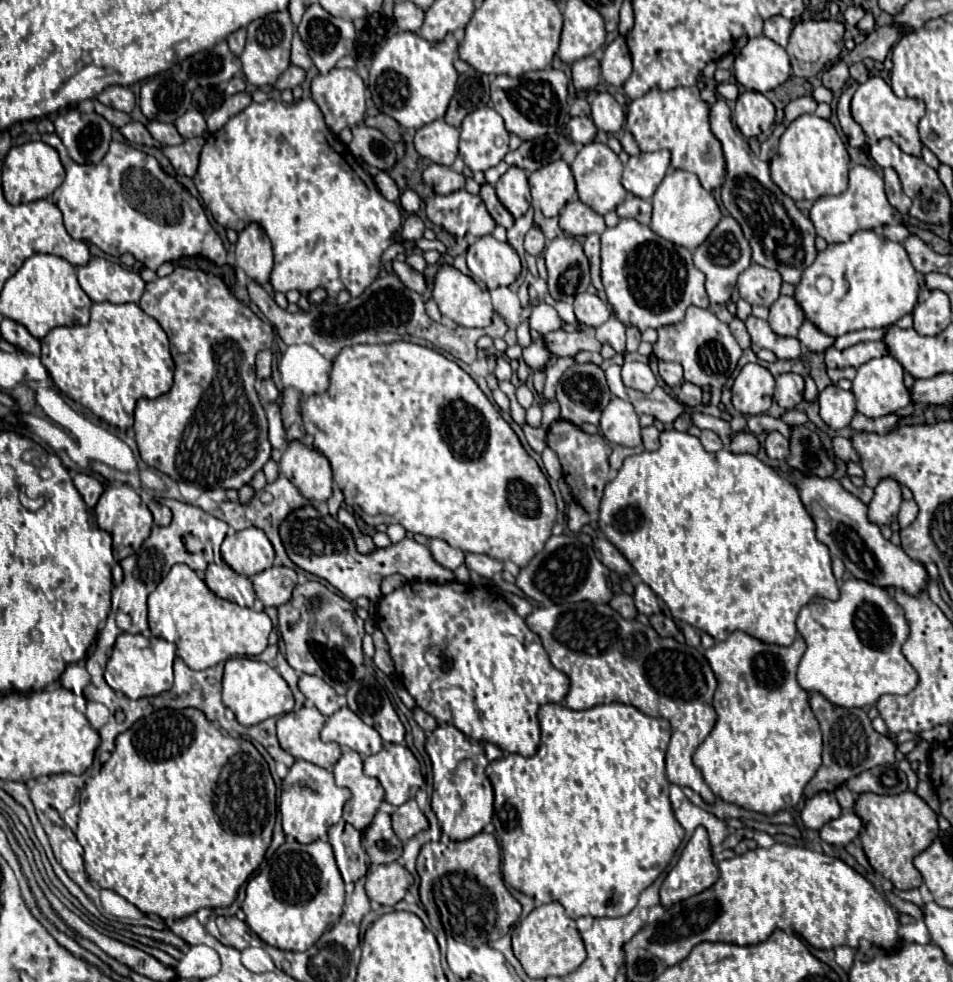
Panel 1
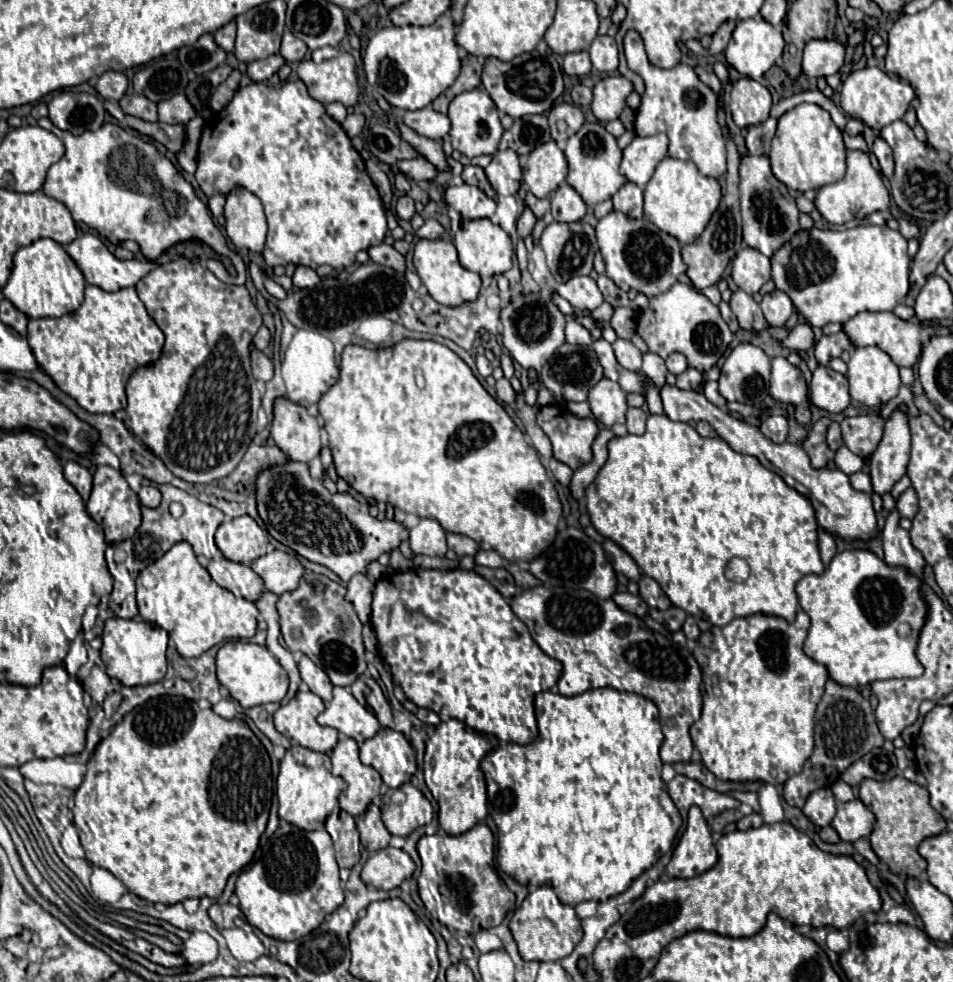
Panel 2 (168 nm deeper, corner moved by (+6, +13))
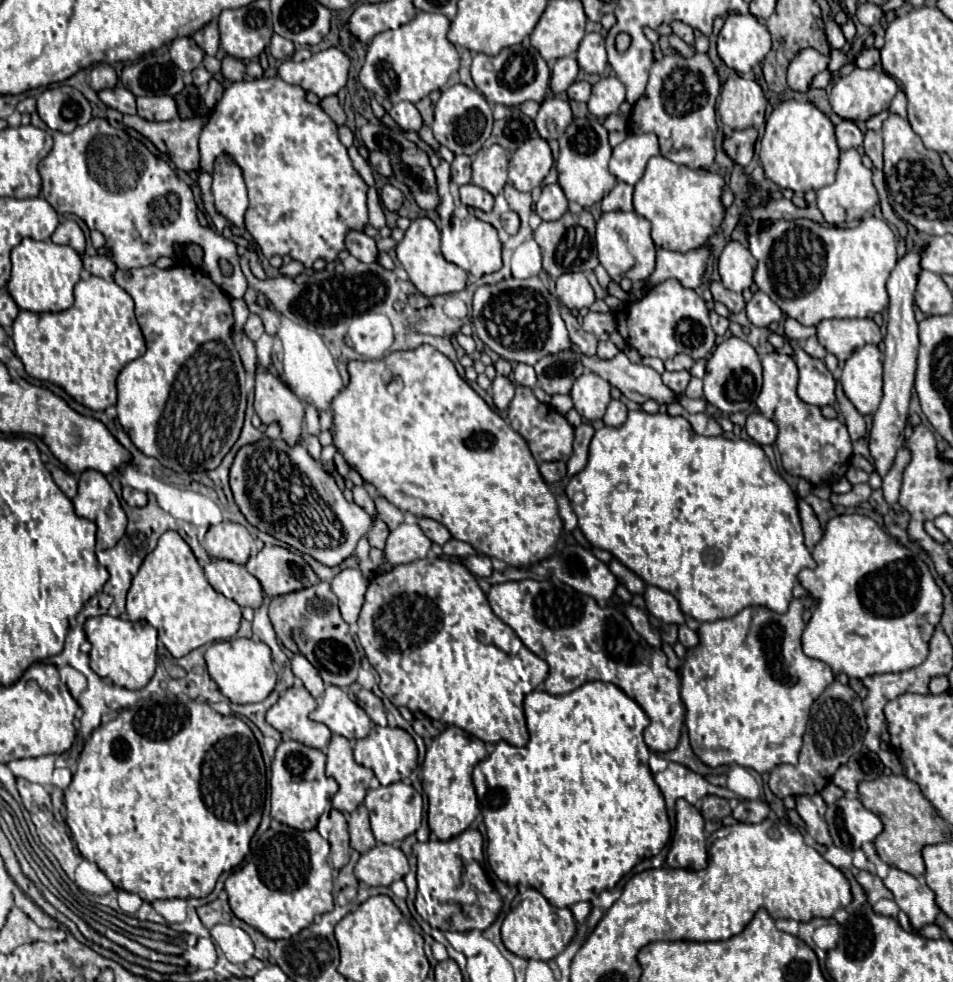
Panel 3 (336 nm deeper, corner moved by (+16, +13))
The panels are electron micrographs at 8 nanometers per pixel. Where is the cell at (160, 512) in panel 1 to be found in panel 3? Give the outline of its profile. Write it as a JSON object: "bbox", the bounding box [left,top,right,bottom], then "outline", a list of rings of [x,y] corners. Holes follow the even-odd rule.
{"bbox":[122,486,148,506],"outline":[[[124,486],[124,490],[122,490],[122,498],[124,498],[130,506],[144,506],[144,504],[148,502],[148,496],[146,496],[144,492],[134,490],[134,488],[128,488],[128,486]]]}

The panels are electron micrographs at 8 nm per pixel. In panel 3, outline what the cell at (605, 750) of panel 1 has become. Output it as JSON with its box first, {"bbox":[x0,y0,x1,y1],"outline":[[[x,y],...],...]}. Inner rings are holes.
{"bbox":[472,682,670,908],"outline":[[[588,682],[580,688],[576,688],[570,694],[562,694],[562,696],[552,696],[544,690],[534,690],[524,698],[524,714],[526,714],[526,722],[528,722],[528,732],[530,732],[530,742],[524,748],[516,748],[510,746],[508,742],[498,742],[494,746],[494,752],[484,758],[482,762],[476,764],[472,780],[474,780],[474,788],[478,794],[478,804],[484,816],[484,824],[488,830],[488,862],[490,868],[494,870],[494,874],[508,884],[526,884],[536,888],[540,894],[546,896],[546,900],[556,906],[556,908],[570,908],[580,900],[586,902],[594,902],[598,898],[600,892],[604,890],[612,890],[628,872],[632,872],[632,868],[642,862],[644,858],[652,858],[656,856],[666,842],[670,840],[670,822],[668,822],[668,814],[666,814],[666,806],[664,806],[664,796],[660,792],[660,788],[656,788],[654,776],[648,768],[648,756],[650,750],[644,744],[644,728],[650,724],[646,712],[630,698],[626,696],[618,686],[614,684],[606,684],[606,682]]]}

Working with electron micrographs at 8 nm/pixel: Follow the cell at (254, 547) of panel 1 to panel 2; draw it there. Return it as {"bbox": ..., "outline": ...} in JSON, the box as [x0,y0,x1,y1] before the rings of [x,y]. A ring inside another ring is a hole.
{"bbox":[216,516,279,564],"outline":[[[238,516],[234,520],[225,520],[218,526],[216,546],[228,560],[250,564],[264,554],[279,550],[269,542],[269,535],[250,516]]]}

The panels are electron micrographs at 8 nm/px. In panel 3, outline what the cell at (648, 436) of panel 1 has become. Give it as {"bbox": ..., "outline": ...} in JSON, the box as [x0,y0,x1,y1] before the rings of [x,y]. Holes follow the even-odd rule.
{"bbox":[602,400,628,428],"outline":[[[612,400],[608,404],[608,410],[606,410],[606,414],[604,414],[602,420],[604,420],[606,426],[618,428],[618,426],[622,426],[626,422],[626,416],[628,416],[628,408],[620,400]]]}

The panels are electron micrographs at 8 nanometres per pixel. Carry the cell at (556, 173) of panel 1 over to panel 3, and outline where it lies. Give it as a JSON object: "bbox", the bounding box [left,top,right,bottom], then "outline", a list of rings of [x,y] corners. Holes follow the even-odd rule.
{"bbox":[510,138,552,192],"outline":[[[542,138],[528,140],[510,158],[510,180],[520,192],[532,192],[548,176],[552,164],[548,142]]]}

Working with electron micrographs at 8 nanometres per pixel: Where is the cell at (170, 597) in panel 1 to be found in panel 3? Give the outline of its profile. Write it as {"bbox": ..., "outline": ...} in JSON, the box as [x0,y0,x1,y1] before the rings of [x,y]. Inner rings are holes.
{"bbox":[126,530,242,658],"outline":[[[168,530],[166,534],[160,536],[158,546],[144,558],[138,573],[132,578],[131,586],[126,596],[126,615],[129,620],[146,620],[158,630],[158,638],[162,644],[168,648],[168,652],[174,658],[182,658],[194,648],[200,648],[204,644],[216,642],[216,640],[228,640],[234,638],[240,620],[242,620],[242,610],[234,600],[228,600],[224,594],[216,592],[204,578],[204,570],[196,562],[190,546],[182,540],[178,532]]]}

